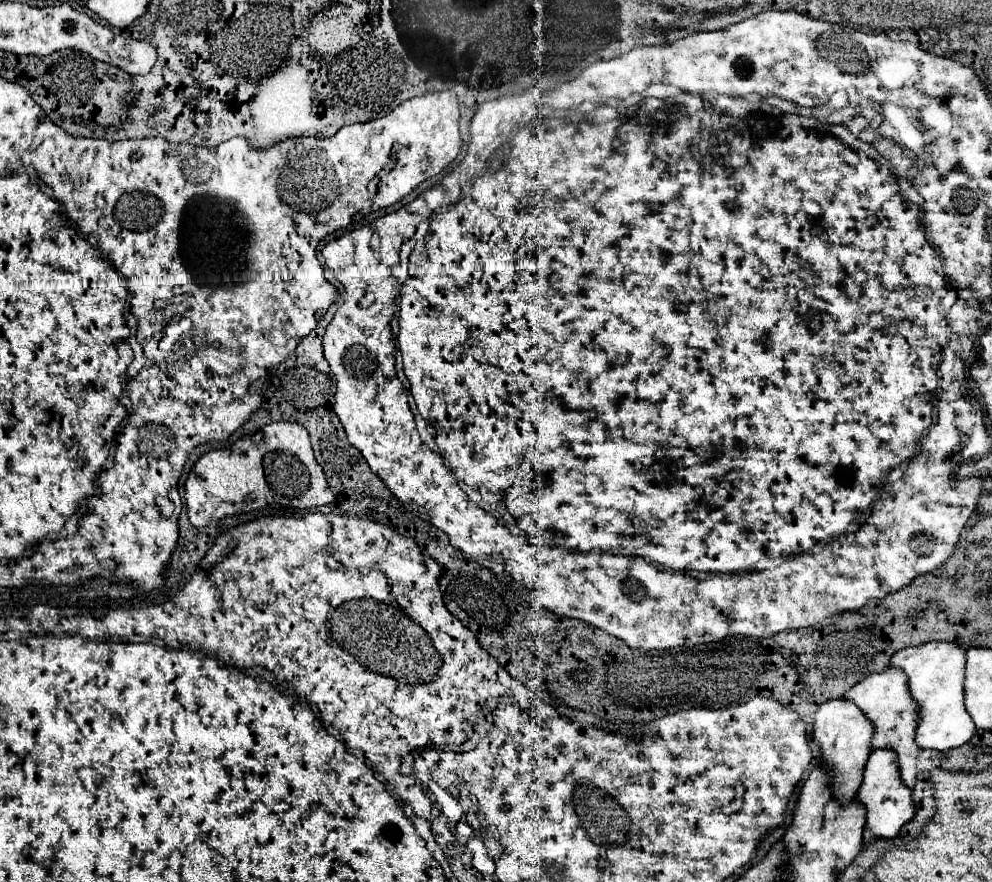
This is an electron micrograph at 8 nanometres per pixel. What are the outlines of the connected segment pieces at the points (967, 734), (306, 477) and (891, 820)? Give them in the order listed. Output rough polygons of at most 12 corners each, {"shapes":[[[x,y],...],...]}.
{"shapes":[[[946,641],[890,659],[918,707],[914,741],[946,751],[974,737],[966,651]],[[270,423],[186,481],[196,529],[336,501],[310,437]],[[870,753],[858,803],[864,845],[894,839],[914,817],[896,753]]]}

